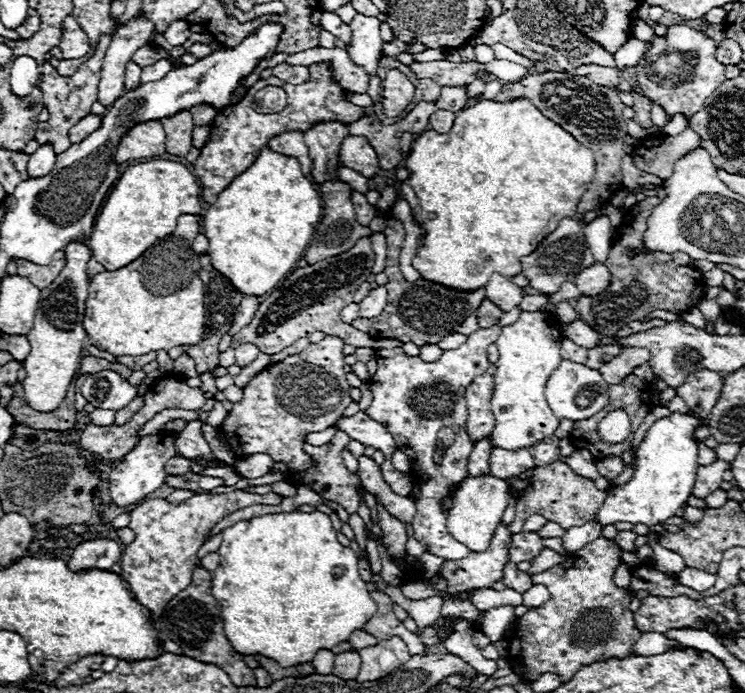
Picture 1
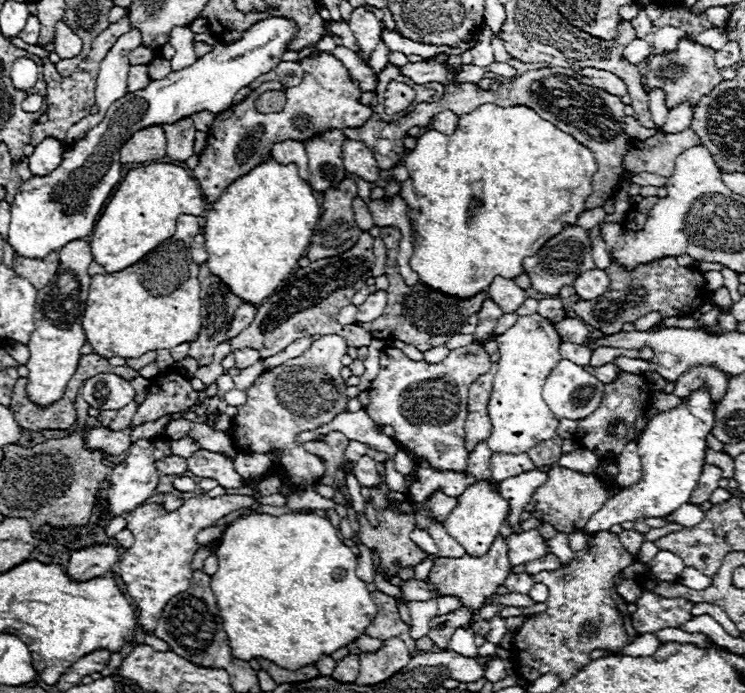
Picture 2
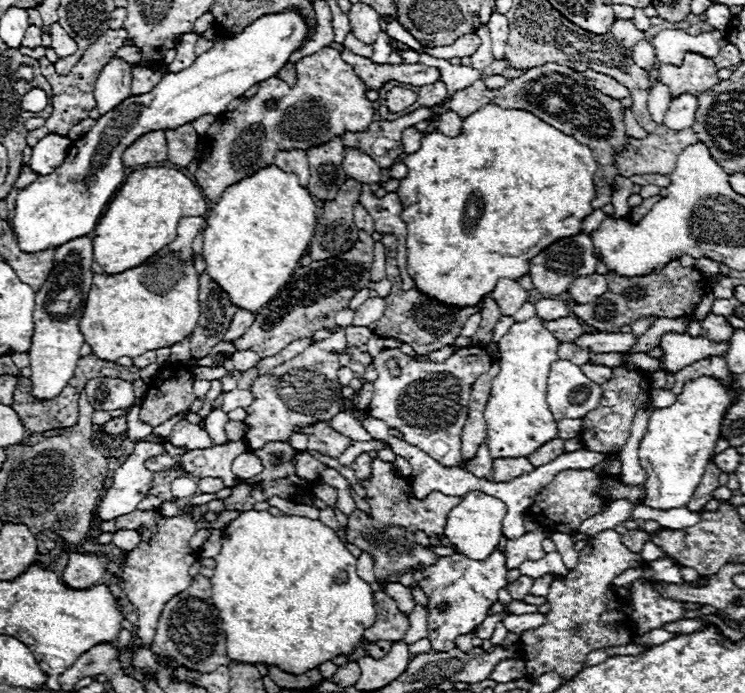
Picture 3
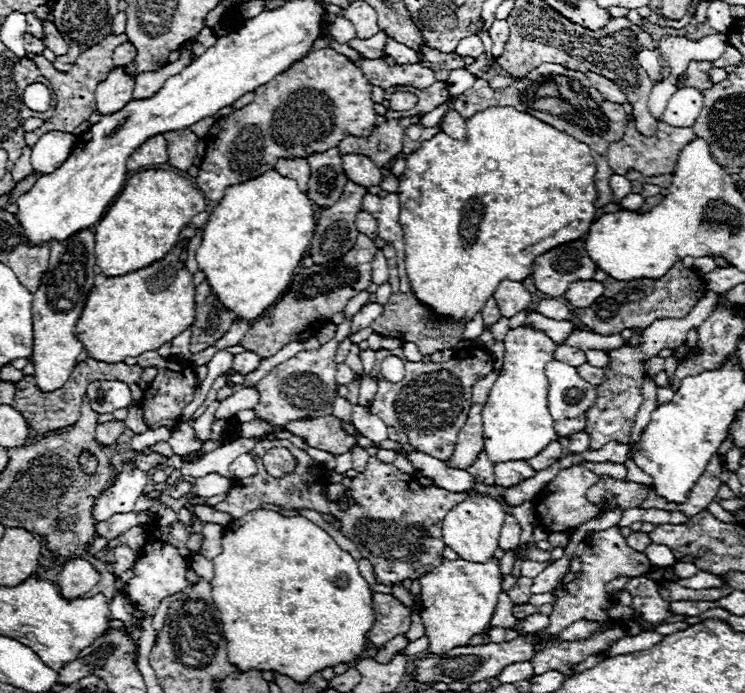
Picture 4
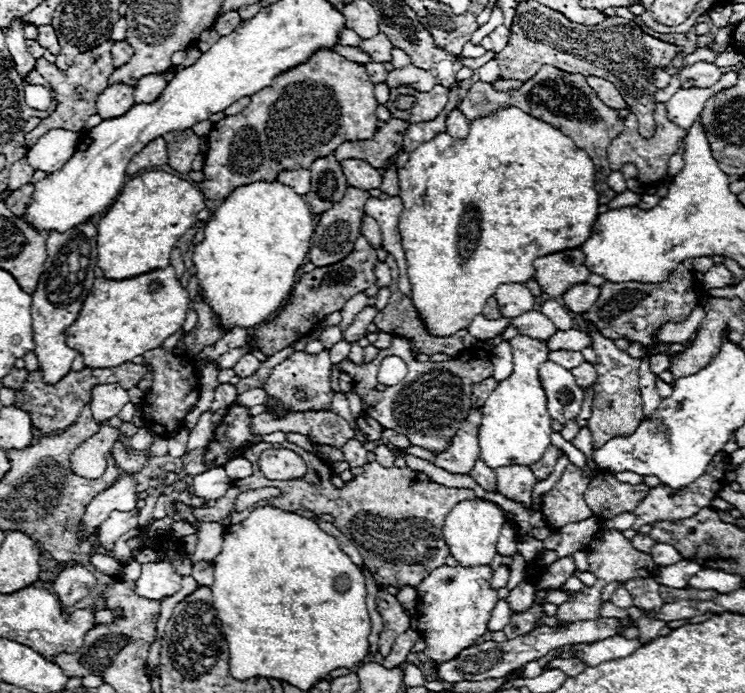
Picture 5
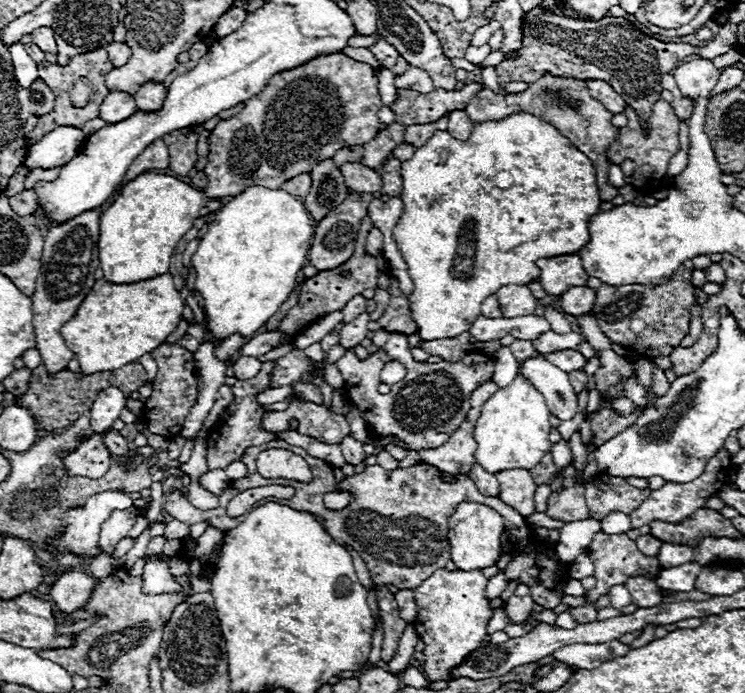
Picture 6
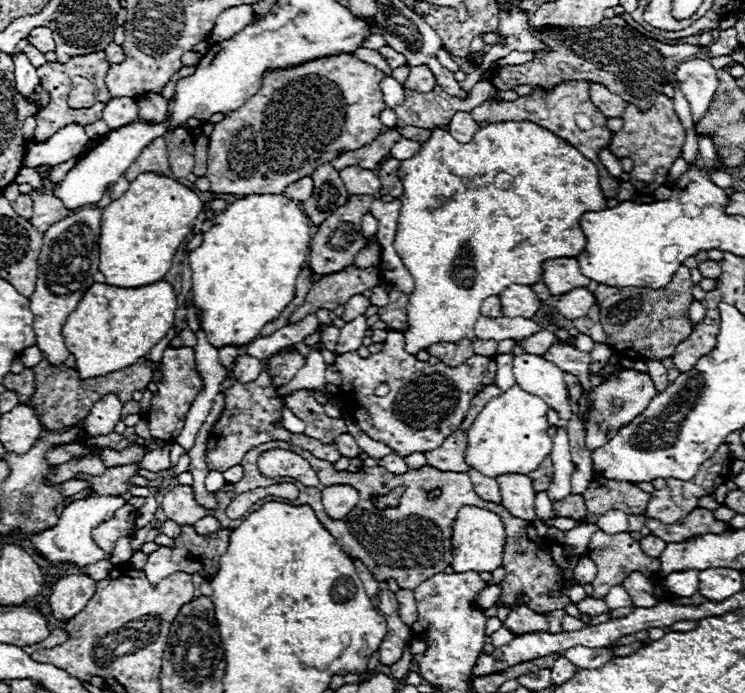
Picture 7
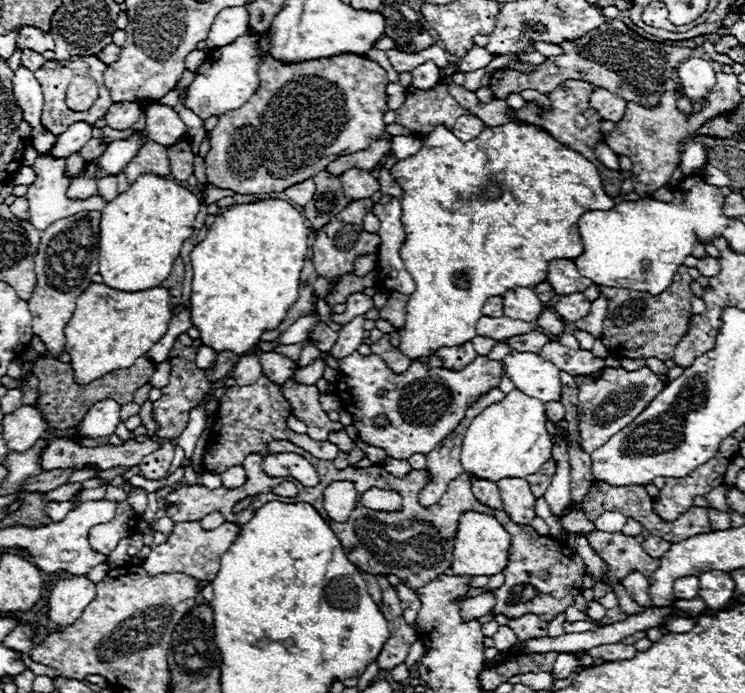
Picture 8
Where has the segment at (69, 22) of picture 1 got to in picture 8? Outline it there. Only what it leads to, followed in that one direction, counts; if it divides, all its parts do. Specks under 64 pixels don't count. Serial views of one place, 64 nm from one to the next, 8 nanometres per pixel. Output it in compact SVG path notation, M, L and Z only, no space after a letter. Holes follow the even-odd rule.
M22 28L16 38L16 48L20 50L30 48L34 52L46 52L46 50L54 50L54 40L50 34L44 36L38 28Z

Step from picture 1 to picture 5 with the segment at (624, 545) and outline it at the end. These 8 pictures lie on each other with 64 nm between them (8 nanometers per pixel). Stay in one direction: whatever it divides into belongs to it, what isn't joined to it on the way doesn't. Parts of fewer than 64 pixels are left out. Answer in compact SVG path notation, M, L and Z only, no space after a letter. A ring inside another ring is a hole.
M638 534L636 538L632 538L632 546L636 546L644 554L650 554L654 544L656 544L656 540L652 540L650 536L644 536L644 534Z

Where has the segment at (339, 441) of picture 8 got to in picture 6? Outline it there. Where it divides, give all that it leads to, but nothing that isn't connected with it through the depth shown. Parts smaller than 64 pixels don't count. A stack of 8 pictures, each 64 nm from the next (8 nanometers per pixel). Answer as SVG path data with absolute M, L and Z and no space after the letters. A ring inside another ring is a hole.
M346 436L342 442L340 442L340 448L342 448L342 456L348 464L354 464L358 466L362 460L364 460L364 450L362 450L362 444L358 440L354 440L352 436Z

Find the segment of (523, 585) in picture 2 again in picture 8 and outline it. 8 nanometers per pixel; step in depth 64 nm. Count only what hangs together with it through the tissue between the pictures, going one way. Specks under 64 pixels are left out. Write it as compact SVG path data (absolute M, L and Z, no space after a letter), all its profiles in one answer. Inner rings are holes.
M522 616L518 620L508 620L508 626L512 626L512 630L516 632L516 636L524 642L526 638L540 638L540 636L548 636L548 624L542 622L538 616Z

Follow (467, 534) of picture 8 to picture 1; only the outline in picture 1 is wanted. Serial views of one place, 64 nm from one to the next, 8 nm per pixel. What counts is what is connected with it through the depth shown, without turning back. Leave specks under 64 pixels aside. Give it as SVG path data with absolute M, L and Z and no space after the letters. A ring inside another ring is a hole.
M468 476L454 494L454 508L448 512L446 526L448 532L468 546L470 552L484 552L490 546L490 540L502 520L502 514L508 506L508 486L506 480L494 476Z

